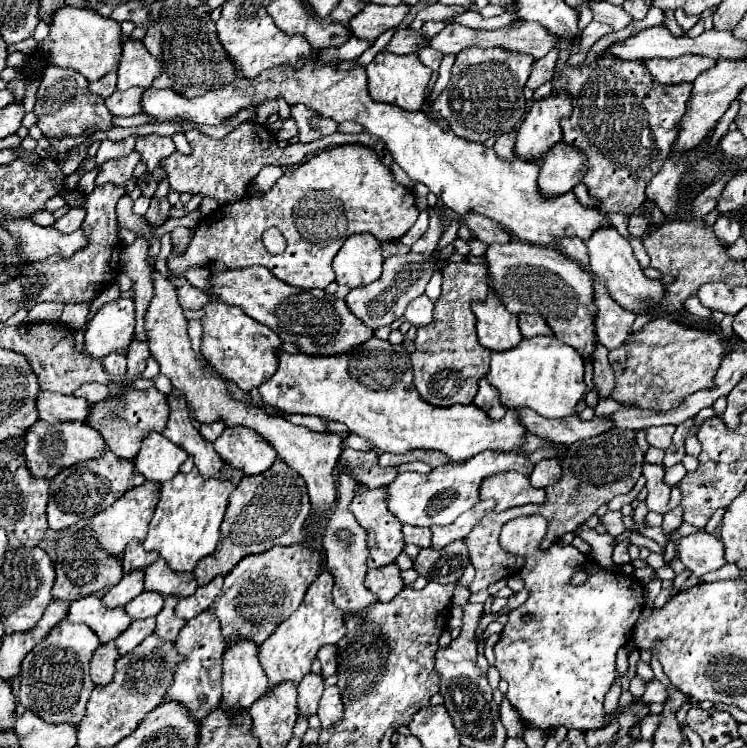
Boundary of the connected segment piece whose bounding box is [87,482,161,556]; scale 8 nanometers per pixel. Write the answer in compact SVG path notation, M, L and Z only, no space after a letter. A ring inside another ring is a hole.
M143 482L141 486L133 486L113 506L109 506L101 514L97 514L87 524L87 528L99 540L101 548L107 548L107 552L113 552L119 556L119 554L123 554L125 546L131 540L143 540L143 536L147 536L147 524L151 522L151 516L157 508L159 494L161 494L161 484L157 484L157 482Z

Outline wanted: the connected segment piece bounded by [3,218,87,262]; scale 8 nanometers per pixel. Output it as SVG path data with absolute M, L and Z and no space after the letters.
M29 218L5 220L3 228L15 238L19 256L31 262L43 260L51 254L59 254L67 258L87 244L87 238L83 236L81 230L73 234L61 234L61 232L55 232L53 228L37 226Z

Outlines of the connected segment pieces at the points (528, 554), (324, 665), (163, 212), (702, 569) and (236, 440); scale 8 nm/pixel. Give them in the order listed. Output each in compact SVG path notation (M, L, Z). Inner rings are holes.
M543 516L515 518L501 528L501 547L508 553L525 558L517 574L523 578L525 588L529 590L529 598L517 610L509 612L509 622L501 632L501 640L495 644L495 668L499 670L501 678L509 682L509 690L505 694L507 700L513 708L517 708L527 724L541 730L557 728L563 724L567 728L577 728L585 732L589 728L603 726L603 696L615 680L615 654L621 646L627 644L629 636L633 634L635 622L645 606L645 588L637 578L627 578L621 576L621 572L603 570L573 544L555 542L551 548L543 550L539 544L545 534L547 520ZM581 570L587 572L589 578L583 584L573 586L571 576ZM527 612L535 616L531 622L521 620L521 616Z
M323 646L317 652L317 658L321 660L321 672L323 672L323 676L333 676L333 674L337 674L337 658L329 658L327 652L329 652L329 646Z
M153 196L153 198L151 198L151 206L149 206L147 214L145 214L147 222L151 222L151 224L161 224L161 222L165 222L165 220L169 218L169 208L171 208L171 204L167 202L167 198L159 200L159 198Z
M705 530L683 536L677 542L677 554L685 568L689 568L695 576L703 576L727 564L721 540L717 540L713 534L707 534Z
M245 426L225 428L215 440L215 452L249 476L269 470L277 458L275 448L261 434Z

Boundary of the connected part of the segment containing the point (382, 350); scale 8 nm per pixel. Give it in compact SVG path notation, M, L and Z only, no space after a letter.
M375 336L343 356L307 356L280 350L277 372L259 386L259 394L263 402L289 414L311 414L343 422L379 452L403 454L423 448L439 450L453 462L465 462L483 450L515 452L529 434L517 410L509 410L501 420L493 420L475 404L439 408L423 402L413 386L407 350L401 344L393 346L389 340Z

